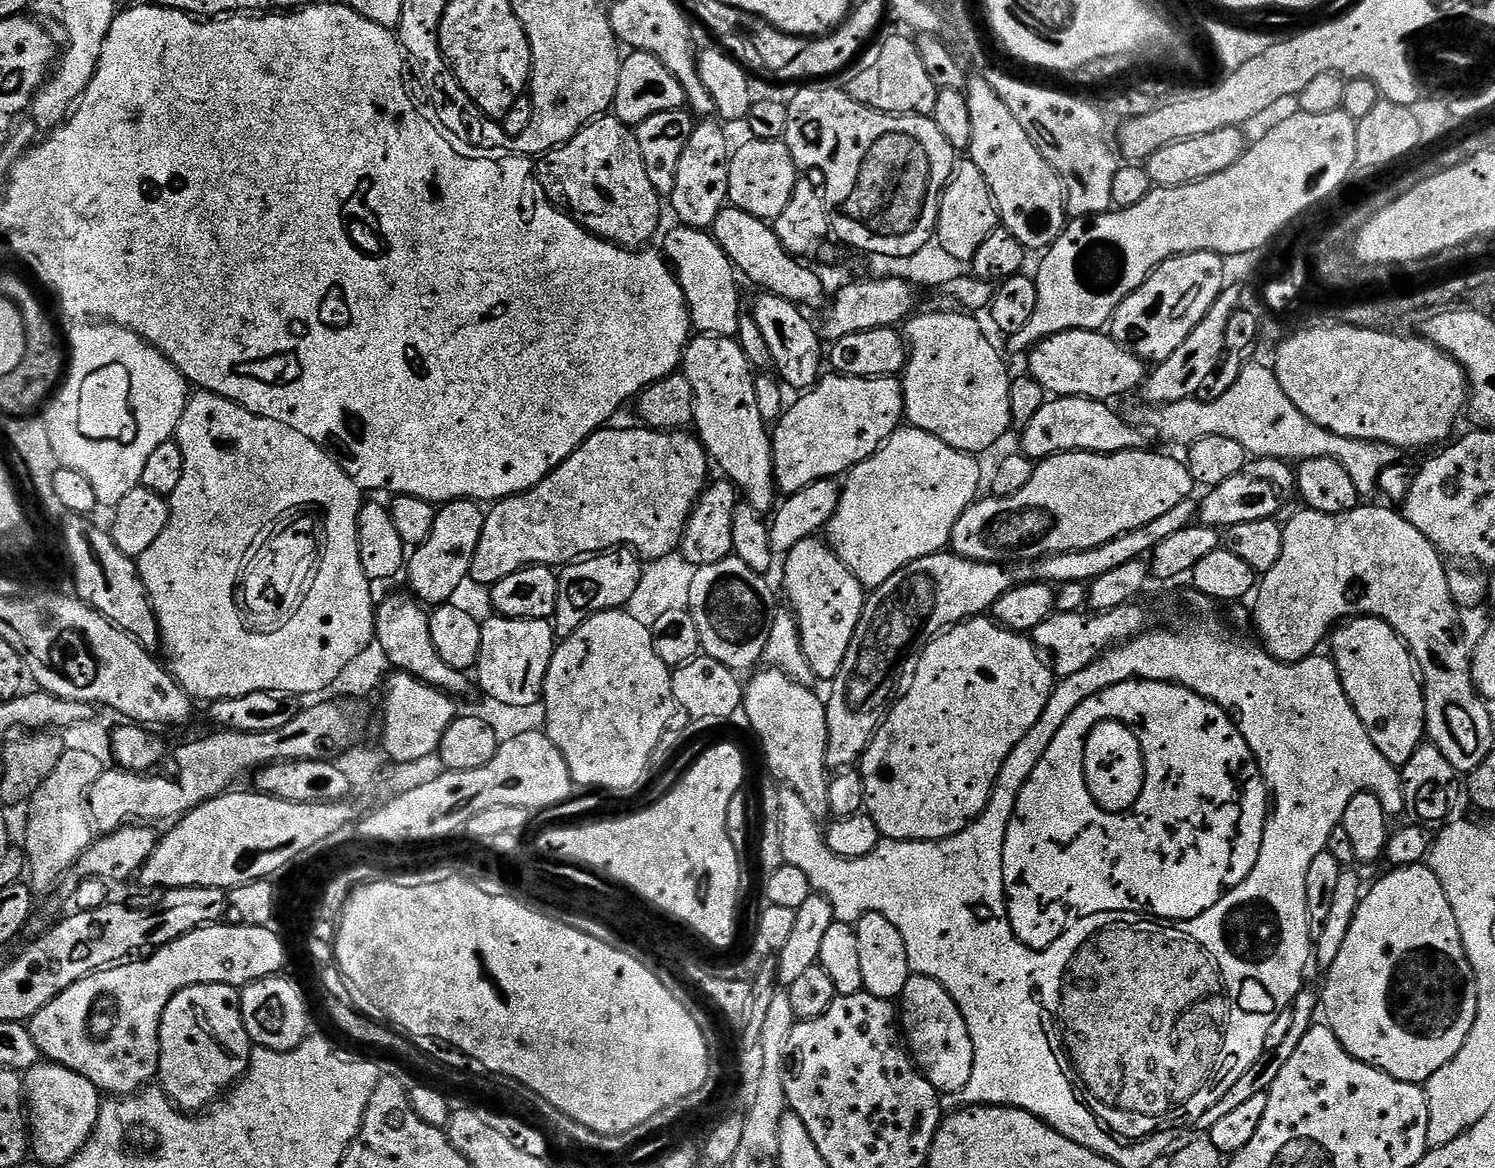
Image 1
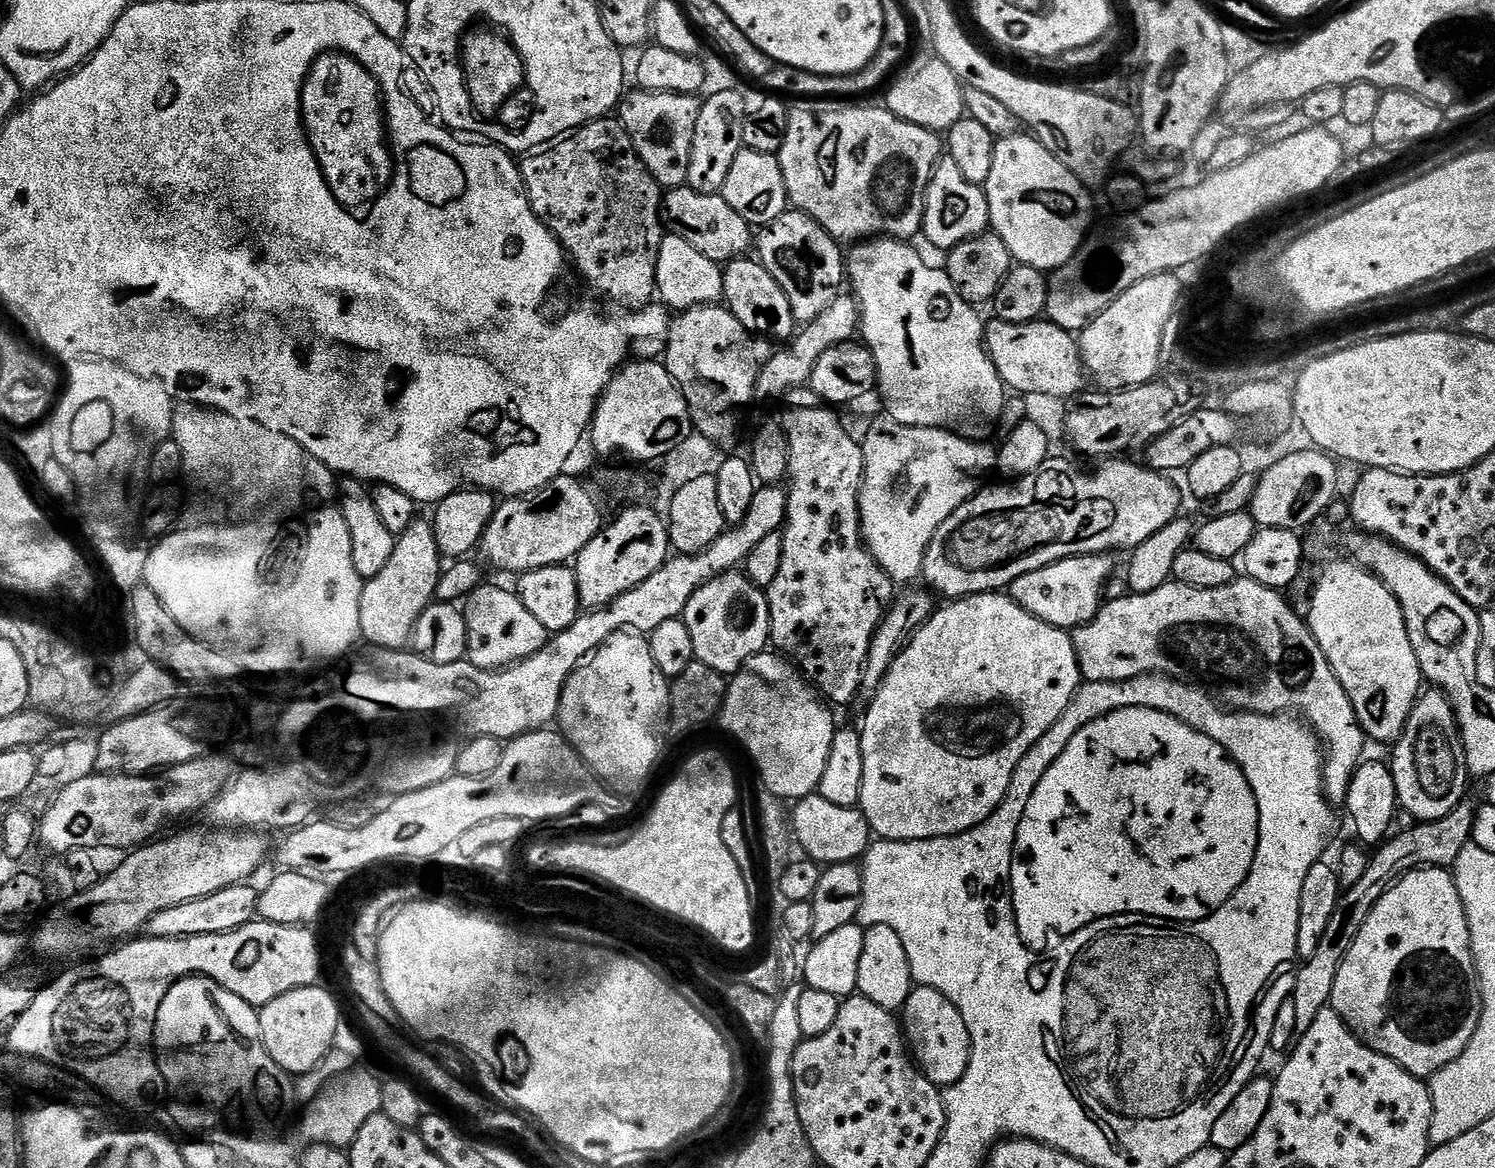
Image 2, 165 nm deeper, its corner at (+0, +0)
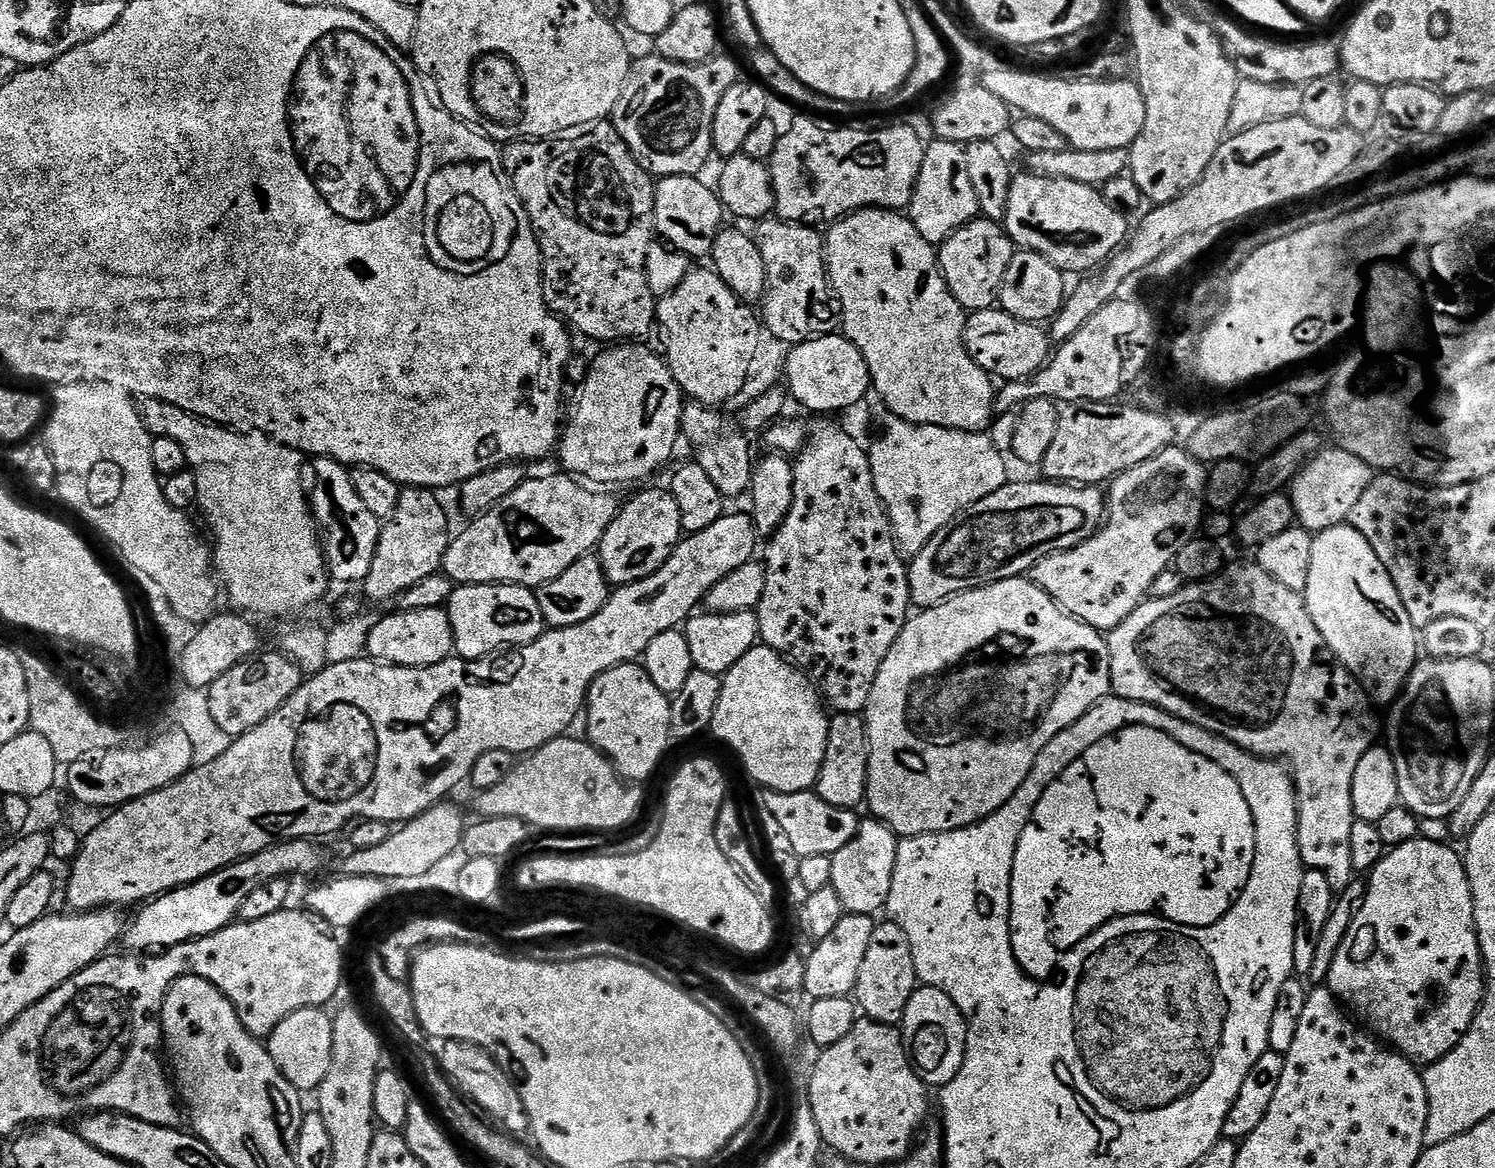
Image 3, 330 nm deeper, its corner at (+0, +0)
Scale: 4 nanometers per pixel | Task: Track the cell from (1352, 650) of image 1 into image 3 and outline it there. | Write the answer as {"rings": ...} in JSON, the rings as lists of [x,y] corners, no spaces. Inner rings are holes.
{"rings":[[[1347,522],[1315,533],[1310,550],[1310,578],[1302,595],[1329,653],[1343,664],[1377,705],[1391,705],[1404,691],[1408,675],[1418,663],[1418,629],[1410,622],[1410,614],[1406,614],[1406,606],[1402,606],[1402,598],[1398,598],[1386,566],[1382,566],[1378,554],[1374,554],[1374,546]]]}

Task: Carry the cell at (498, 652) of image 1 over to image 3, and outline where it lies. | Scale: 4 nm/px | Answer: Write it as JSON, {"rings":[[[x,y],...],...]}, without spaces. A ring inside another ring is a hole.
{"rings":[[[462,584],[453,587],[446,611],[452,627],[452,646],[461,660],[480,660],[501,650],[518,648],[534,642],[546,630],[535,591],[523,588],[521,584]]]}

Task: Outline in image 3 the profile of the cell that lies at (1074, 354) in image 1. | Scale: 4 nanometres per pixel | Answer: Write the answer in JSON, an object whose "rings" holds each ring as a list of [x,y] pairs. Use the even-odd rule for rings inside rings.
{"rings":[[[999,307],[984,308],[981,312],[972,312],[964,321],[963,342],[968,357],[1000,382],[1021,380],[1034,374],[1048,363],[1050,355],[1050,336],[1039,323],[1030,320],[1015,320],[1010,313]]]}

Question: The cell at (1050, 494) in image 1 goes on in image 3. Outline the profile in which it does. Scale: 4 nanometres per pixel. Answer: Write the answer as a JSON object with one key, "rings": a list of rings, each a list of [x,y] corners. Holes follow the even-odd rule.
{"rings":[[[1026,482],[1024,485],[1006,483],[994,494],[974,502],[964,512],[958,513],[950,523],[918,553],[911,557],[908,564],[908,585],[912,595],[912,604],[917,609],[933,608],[949,596],[957,596],[971,588],[981,588],[984,584],[993,584],[1009,580],[1015,576],[1023,577],[1031,573],[1032,568],[1042,558],[1055,552],[1065,552],[1082,541],[1089,540],[1106,516],[1106,496],[1096,486],[1073,486],[1071,483]]]}

